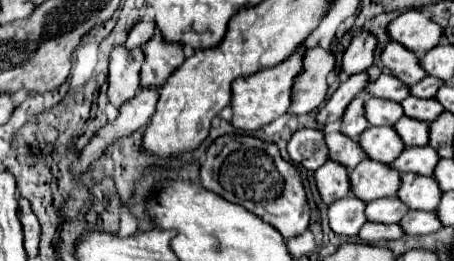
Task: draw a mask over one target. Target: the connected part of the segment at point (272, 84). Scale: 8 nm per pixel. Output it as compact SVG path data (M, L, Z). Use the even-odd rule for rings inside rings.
M299 49L295 55L291 55L287 61L283 61L275 67L267 67L255 75L235 79L233 81L233 99L231 99L231 109L233 109L231 125L243 133L251 133L251 131L257 131L263 125L271 123L273 119L285 115L291 105L291 87L293 87L295 77L301 71L301 65L303 65L303 49Z

